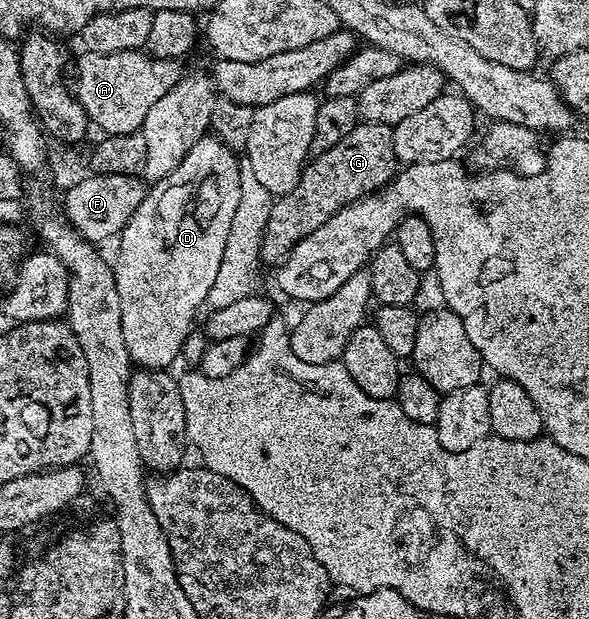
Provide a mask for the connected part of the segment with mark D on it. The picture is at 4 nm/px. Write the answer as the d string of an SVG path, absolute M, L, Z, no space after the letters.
M204 136L188 148L188 156L180 160L180 164L168 176L164 176L159 182L153 183L147 189L144 200L136 212L128 220L128 224L123 228L120 237L117 239L118 259L113 259L112 269L116 280L116 292L120 292L120 324L124 328L124 344L128 344L130 361L135 367L144 370L166 370L178 358L178 353L182 350L182 345L186 342L186 337L190 334L190 329L194 326L194 317L198 314L198 309L206 302L206 297L217 287L220 282L222 269L220 260L224 260L224 244L228 244L228 231L232 228L232 216L236 216L236 208L240 205L240 172L243 167L238 163L239 155L230 150L218 138Z

